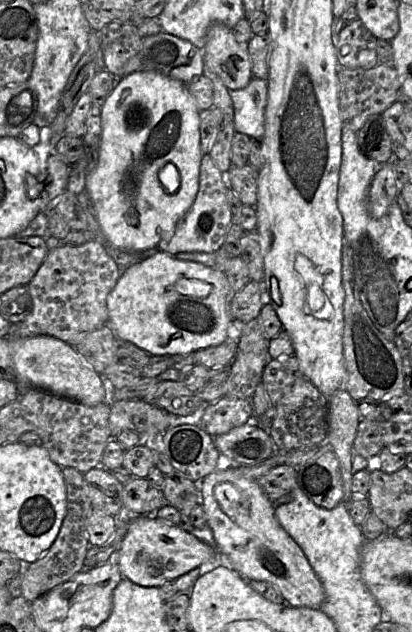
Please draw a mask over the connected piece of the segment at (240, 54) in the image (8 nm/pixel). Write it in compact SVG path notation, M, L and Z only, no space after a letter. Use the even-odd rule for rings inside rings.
M222 23L212 24L202 53L205 67L215 73L229 91L243 89L251 81L247 47L236 40L232 28Z

